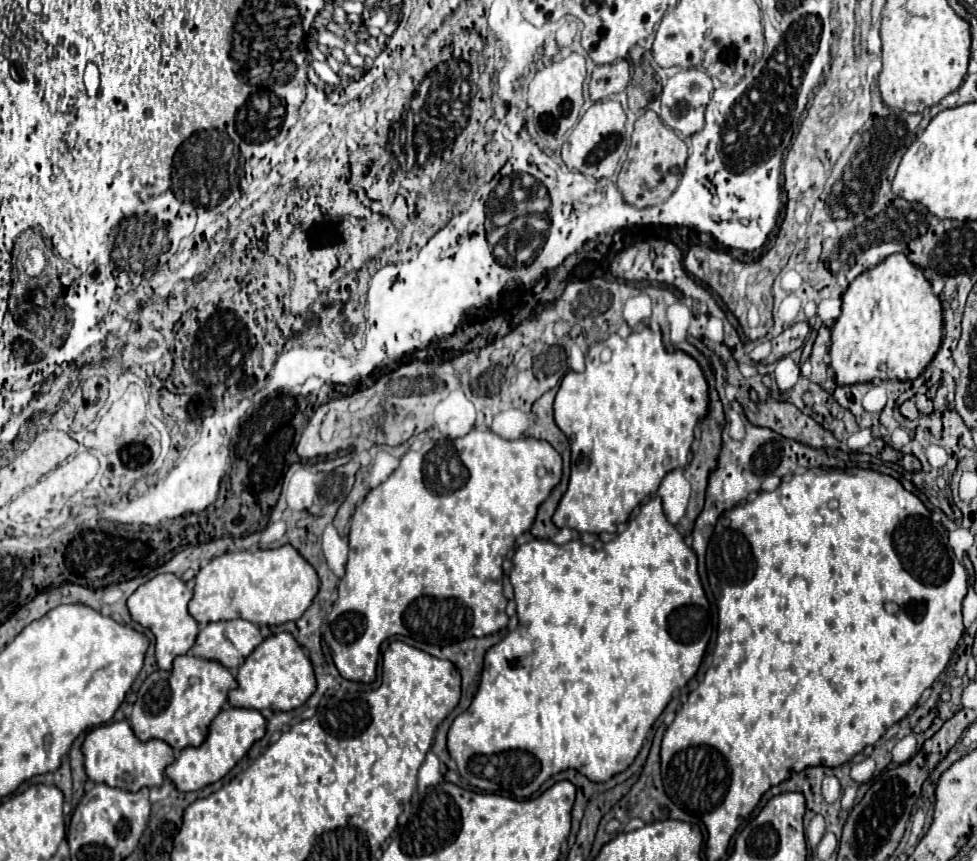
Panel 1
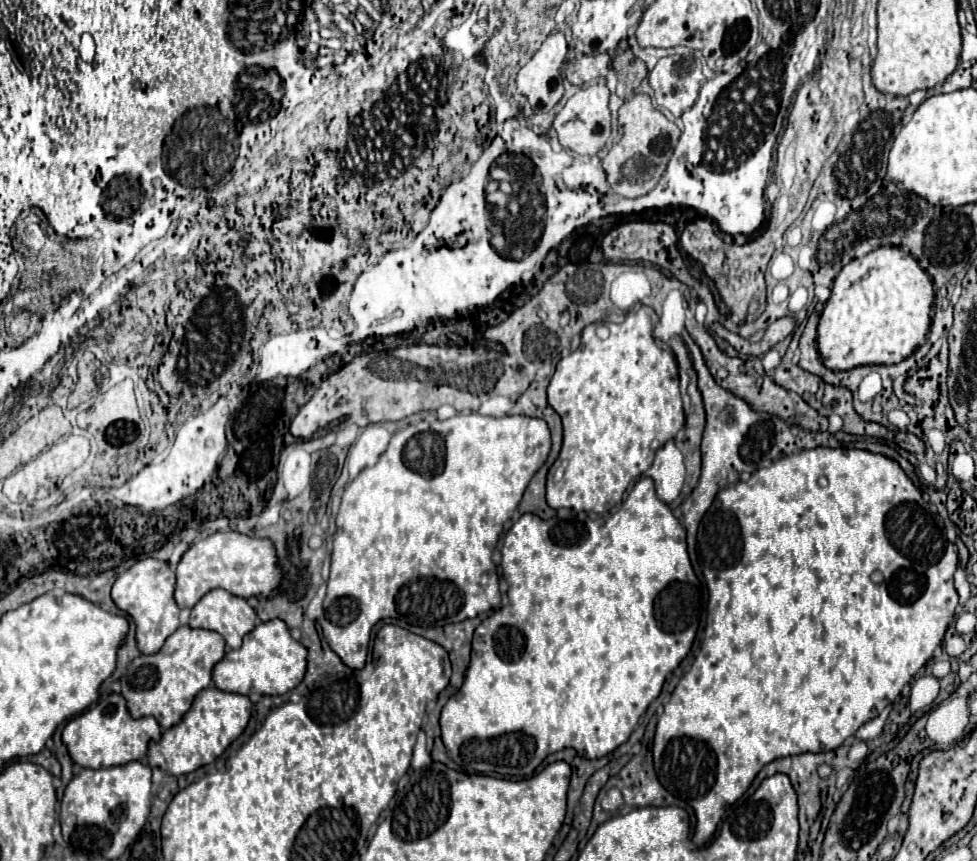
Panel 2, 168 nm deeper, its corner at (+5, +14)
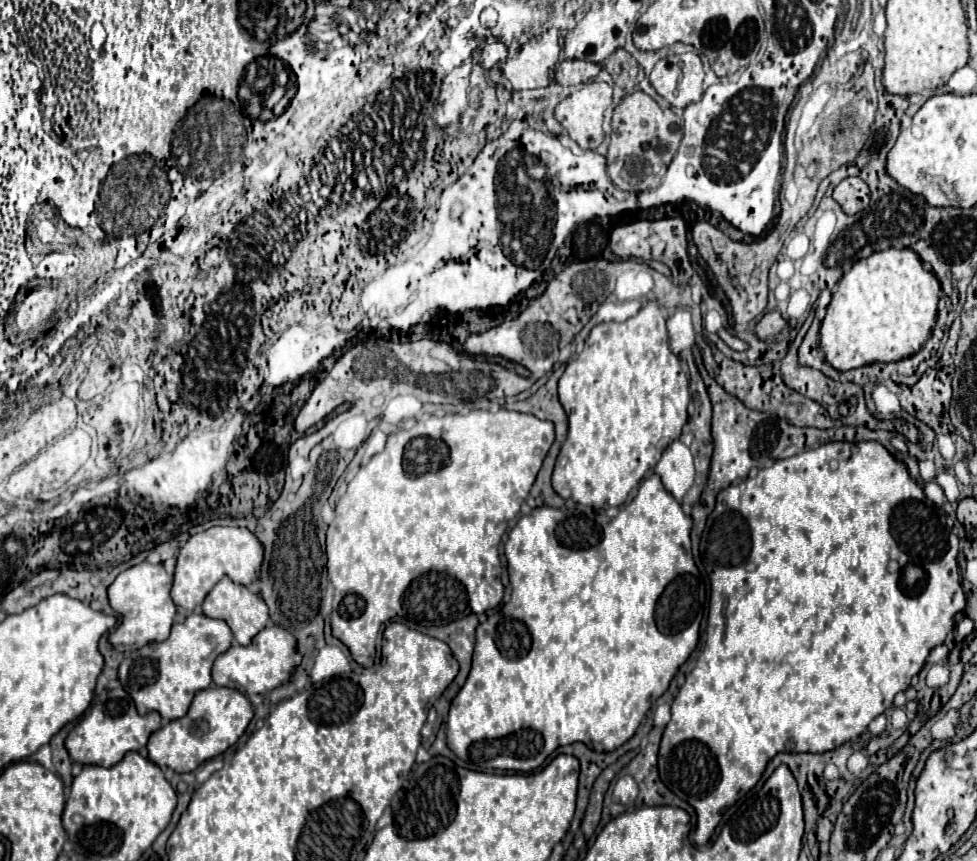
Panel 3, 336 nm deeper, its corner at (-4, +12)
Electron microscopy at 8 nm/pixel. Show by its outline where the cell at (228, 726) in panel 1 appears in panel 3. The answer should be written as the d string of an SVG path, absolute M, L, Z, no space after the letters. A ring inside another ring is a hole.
M210 686L194 696L192 706L184 718L172 720L154 732L148 740L148 758L160 768L172 768L174 772L194 772L206 760L220 756L228 750L248 728L254 716L250 700L232 688Z

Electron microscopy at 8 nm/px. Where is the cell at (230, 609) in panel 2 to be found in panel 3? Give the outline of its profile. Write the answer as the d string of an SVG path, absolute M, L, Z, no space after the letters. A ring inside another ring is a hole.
M220 580L212 590L210 594L206 596L204 604L200 606L202 614L204 616L210 616L210 618L216 618L216 620L224 620L236 642L242 644L242 646L248 646L252 642L252 638L266 626L268 622L268 606L264 604L264 600L258 596L258 594L252 594L246 586L240 586L240 584L234 584L232 580Z

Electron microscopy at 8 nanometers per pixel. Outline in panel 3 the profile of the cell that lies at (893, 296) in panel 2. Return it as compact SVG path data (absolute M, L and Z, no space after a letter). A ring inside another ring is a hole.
M888 248L874 252L866 260L858 260L858 264L854 264L838 282L832 294L832 302L828 304L826 318L822 320L820 348L824 350L826 362L844 372L874 362L898 362L916 354L930 338L930 332L934 328L940 292L942 288L936 276L924 270L920 256L910 248Z

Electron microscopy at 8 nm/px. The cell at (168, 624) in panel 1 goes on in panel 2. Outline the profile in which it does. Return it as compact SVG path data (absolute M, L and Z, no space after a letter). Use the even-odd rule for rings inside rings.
M145 558L135 562L129 570L117 576L111 598L117 608L127 612L135 620L135 640L141 654L153 654L161 648L165 638L179 628L179 606L173 600L175 572L167 562Z

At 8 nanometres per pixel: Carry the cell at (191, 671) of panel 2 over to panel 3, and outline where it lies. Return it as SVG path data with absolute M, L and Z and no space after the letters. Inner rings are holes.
M190 614L184 624L172 626L172 632L164 642L128 652L120 664L118 676L124 676L124 688L132 696L140 714L158 712L164 722L172 722L182 718L194 696L212 684L212 664L232 646L232 638L226 622Z

